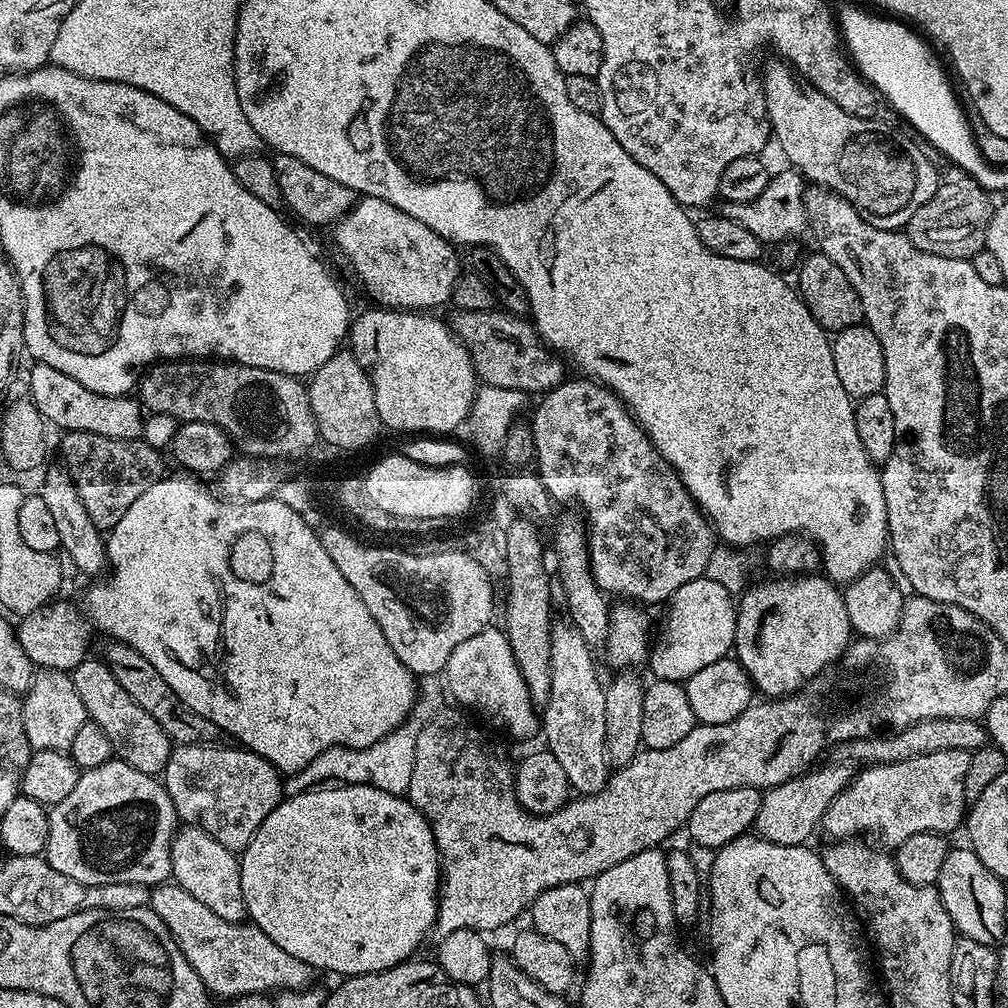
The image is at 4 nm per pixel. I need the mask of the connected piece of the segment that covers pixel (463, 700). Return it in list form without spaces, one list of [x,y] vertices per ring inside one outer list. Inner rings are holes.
[[[489,626],[474,638],[466,638],[454,650],[448,659],[446,677],[448,676],[448,692],[461,709],[473,708],[476,712],[488,716],[488,720],[496,728],[501,728],[508,736],[516,740],[528,740],[538,732],[538,712],[534,707],[526,682],[518,670],[518,662],[514,662],[514,654],[510,650],[510,642],[499,627]]]

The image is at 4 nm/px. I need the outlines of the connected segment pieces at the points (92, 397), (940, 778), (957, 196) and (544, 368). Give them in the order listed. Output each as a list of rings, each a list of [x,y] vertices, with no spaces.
[[[39,362],[31,366],[33,368],[28,372],[27,395],[49,425],[57,424],[64,432],[102,434],[102,438],[138,440],[143,437],[146,416],[139,399],[131,395],[94,394],[94,390],[86,390],[82,382],[70,378],[70,374],[62,374],[62,370],[54,370],[54,366],[46,366]]]
[[[938,750],[906,762],[861,767],[842,794],[830,802],[822,821],[822,832],[824,828],[833,841],[868,838],[871,832],[876,832],[877,838],[889,846],[906,842],[910,834],[952,834],[966,820],[964,783],[971,757],[972,753],[962,750]]]
[[[971,178],[959,179],[945,179],[934,194],[934,198],[930,198],[926,206],[919,208],[914,218],[910,218],[906,226],[906,234],[910,242],[918,246],[918,250],[926,254],[966,260],[984,248],[986,230],[990,226],[994,207],[993,197],[978,181]]]
[[[503,310],[457,311],[455,315],[450,320],[450,327],[470,354],[481,385],[502,386],[506,390],[518,390],[525,394],[543,394],[564,383],[565,361],[540,339],[535,324],[524,316],[513,316]]]

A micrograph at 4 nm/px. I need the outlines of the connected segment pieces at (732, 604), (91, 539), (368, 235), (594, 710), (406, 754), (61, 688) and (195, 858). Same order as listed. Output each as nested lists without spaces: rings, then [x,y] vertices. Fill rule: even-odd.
[[[705,576],[680,586],[668,601],[668,616],[649,651],[648,667],[657,680],[683,683],[698,670],[727,657],[736,640],[736,602],[724,586]]]
[[[63,466],[43,469],[44,481],[38,488],[38,495],[46,502],[50,514],[54,517],[54,526],[58,529],[60,548],[72,559],[72,564],[80,572],[88,576],[99,577],[100,571],[106,568],[106,540],[98,527],[93,513],[86,507],[84,500],[78,498],[76,484],[70,478],[68,469]],[[100,532],[101,536],[100,536]]]
[[[360,196],[356,205],[334,225],[336,248],[344,255],[352,272],[368,284],[368,296],[377,305],[393,310],[436,310],[439,304],[447,305],[452,298],[452,287],[462,271],[462,260],[456,257],[457,249],[447,240],[443,240],[426,222],[410,218],[402,210],[382,202],[382,198]]]
[[[557,623],[553,627],[550,642],[550,698],[542,708],[542,736],[544,732],[548,739],[547,751],[558,758],[562,770],[566,770],[569,785],[580,794],[602,791],[610,775],[606,750],[606,698],[592,655],[593,649],[571,623]]]
[[[424,702],[417,703],[412,715],[404,723],[368,748],[331,748],[318,754],[310,766],[283,777],[285,797],[297,796],[329,782],[369,784],[395,796],[404,796],[410,786],[410,774],[414,774],[414,750],[418,746],[418,734],[429,712],[430,708]]]
[[[41,668],[33,675],[30,690],[23,693],[20,713],[28,744],[38,752],[67,752],[70,742],[74,742],[78,734],[78,729],[89,719],[86,706],[82,706],[82,698],[78,698],[78,690],[74,690],[71,675],[53,668]]]
[[[184,826],[172,838],[172,874],[171,879],[186,890],[186,894],[194,894],[202,906],[214,910],[218,918],[226,918],[226,922],[241,923],[245,919],[244,899],[242,898],[242,878],[240,877],[240,862],[237,853],[231,852],[222,842],[218,842],[201,828]]]

